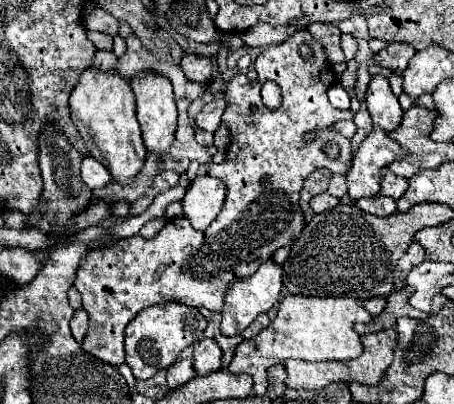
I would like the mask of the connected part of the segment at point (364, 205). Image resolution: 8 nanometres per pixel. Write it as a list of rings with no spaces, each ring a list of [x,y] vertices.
[[[374,195],[374,197],[362,197],[356,201],[356,207],[366,211],[366,213],[374,213],[374,215],[380,215],[380,217],[386,217],[386,215],[392,215],[396,213],[396,201],[392,201],[390,197],[386,195]]]

